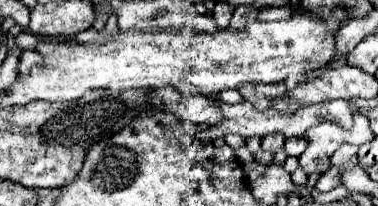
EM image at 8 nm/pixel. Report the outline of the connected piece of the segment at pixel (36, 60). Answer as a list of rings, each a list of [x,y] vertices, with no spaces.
[[[22,51],[22,55],[20,55],[20,67],[18,69],[26,75],[32,65],[42,65],[42,57],[38,57],[38,53],[34,53],[34,51]]]

